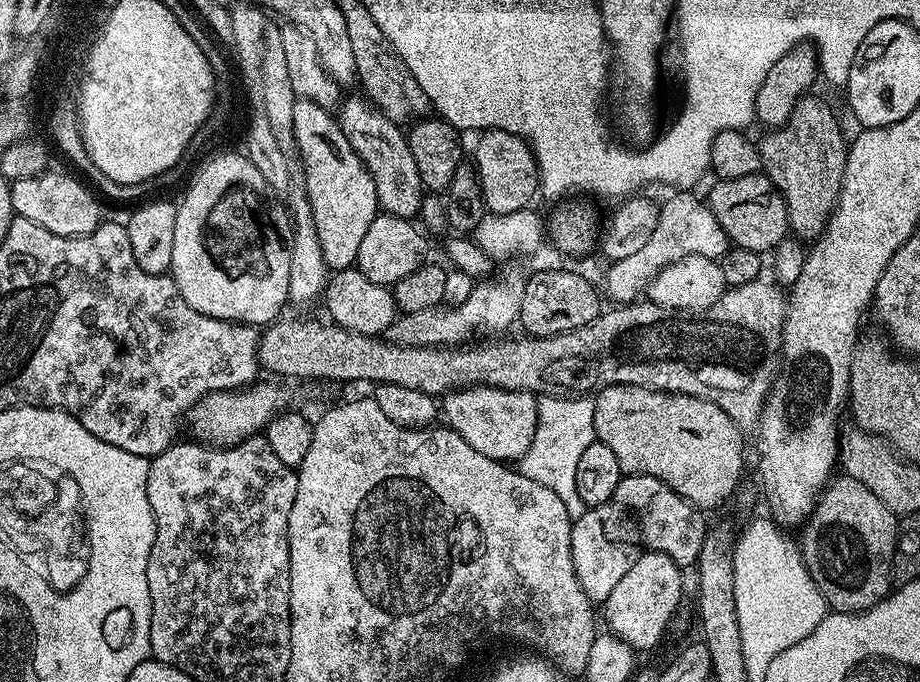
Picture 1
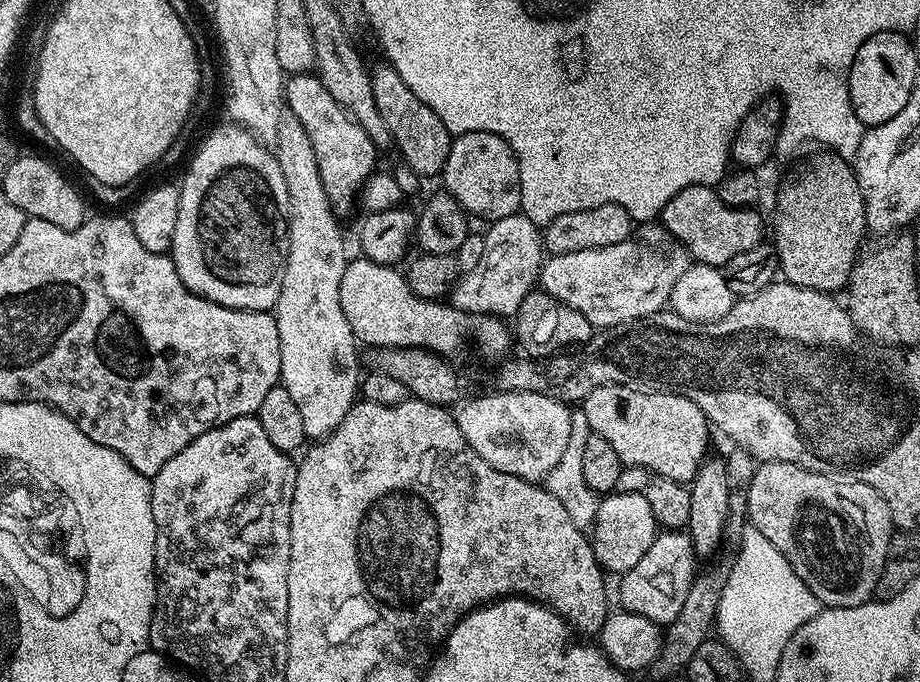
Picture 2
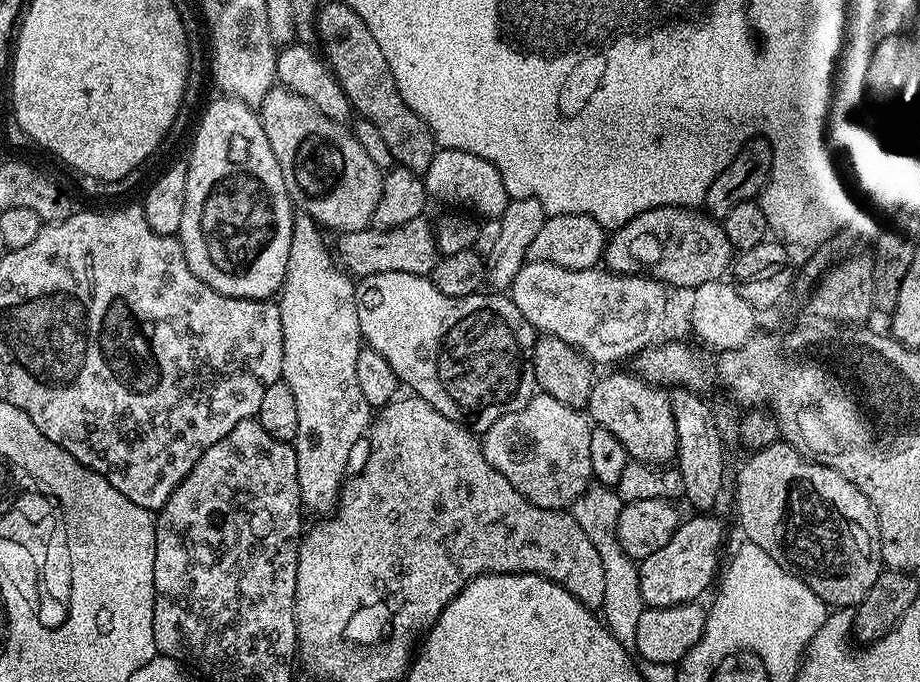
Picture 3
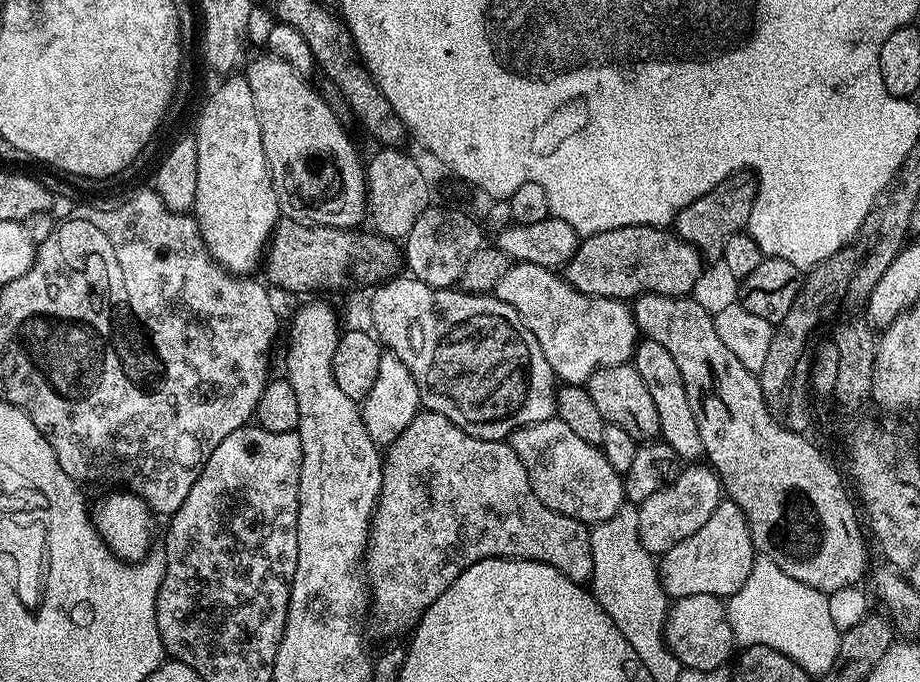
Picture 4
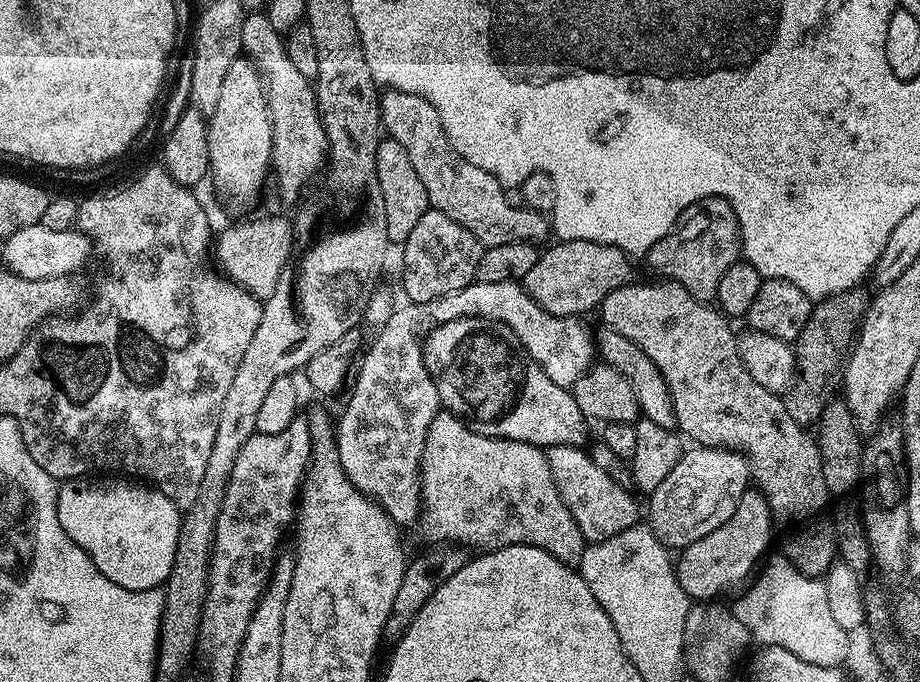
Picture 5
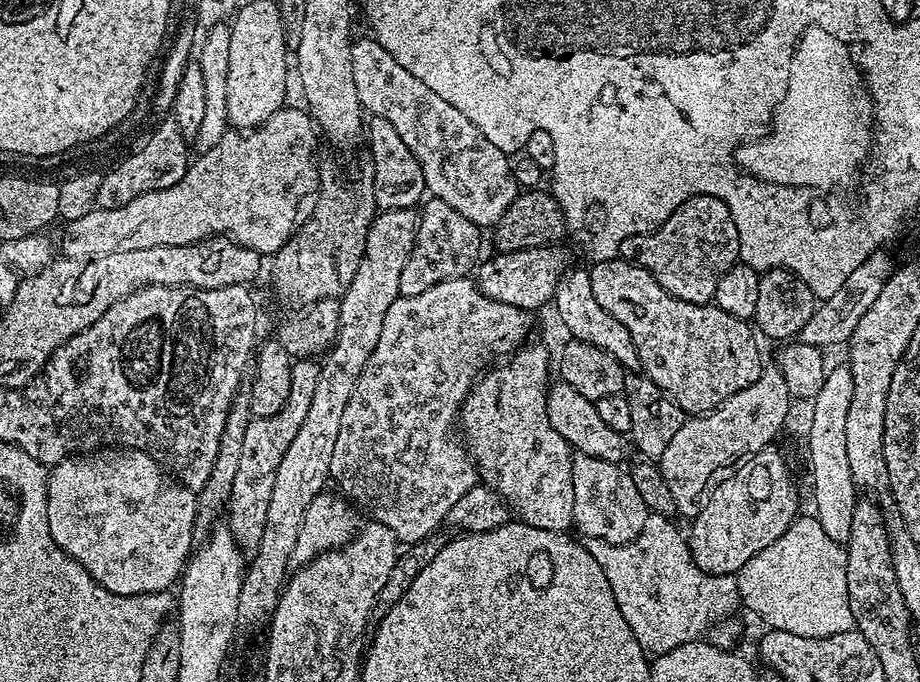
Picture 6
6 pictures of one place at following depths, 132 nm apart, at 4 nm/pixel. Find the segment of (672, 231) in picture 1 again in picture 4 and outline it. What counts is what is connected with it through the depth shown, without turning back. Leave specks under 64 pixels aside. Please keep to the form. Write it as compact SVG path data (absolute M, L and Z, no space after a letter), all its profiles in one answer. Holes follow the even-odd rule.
M523 262L508 267L494 294L518 310L530 334L538 338L546 362L550 362L553 373L564 384L587 385L590 374L600 368L626 364L633 359L638 329L632 309L625 301L587 296L574 290L553 269Z

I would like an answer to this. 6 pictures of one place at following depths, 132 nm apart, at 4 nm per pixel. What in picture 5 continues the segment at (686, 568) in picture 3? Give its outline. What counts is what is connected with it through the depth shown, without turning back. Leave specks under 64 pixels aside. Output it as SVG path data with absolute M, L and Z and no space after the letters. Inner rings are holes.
M759 490L744 491L734 514L722 526L718 526L714 534L698 538L698 542L679 553L675 561L676 579L693 601L715 601L712 600L715 596L732 592L739 584L746 583L748 575L750 580L758 565L765 559L764 551L772 540L772 532L774 533L772 507L764 493Z

